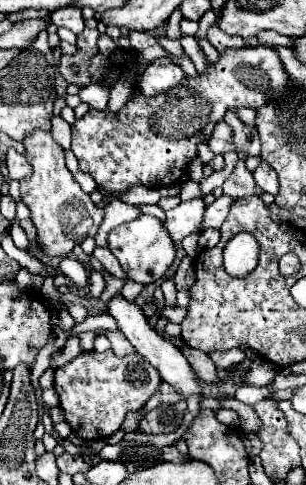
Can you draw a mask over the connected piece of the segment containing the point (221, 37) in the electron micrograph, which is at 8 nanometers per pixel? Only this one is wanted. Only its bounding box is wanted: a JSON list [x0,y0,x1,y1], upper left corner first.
[207,25,243,53]

